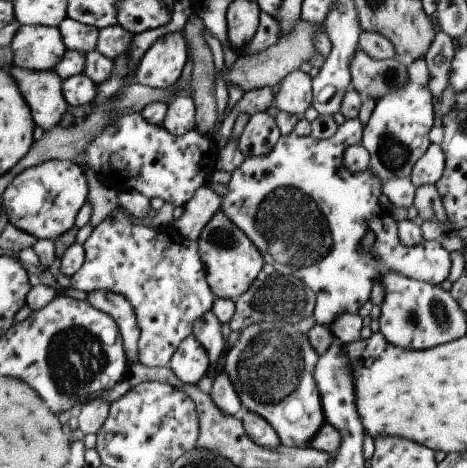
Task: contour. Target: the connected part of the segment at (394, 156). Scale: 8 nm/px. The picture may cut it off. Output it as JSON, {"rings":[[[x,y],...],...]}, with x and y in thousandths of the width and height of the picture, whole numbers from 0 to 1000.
{"rings":[[[908,126],[872,141],[876,171],[842,197],[803,214],[792,250],[777,267],[771,310],[788,325],[790,363],[818,389],[844,380],[874,380],[882,355],[921,310],[916,280],[929,254]]]}

